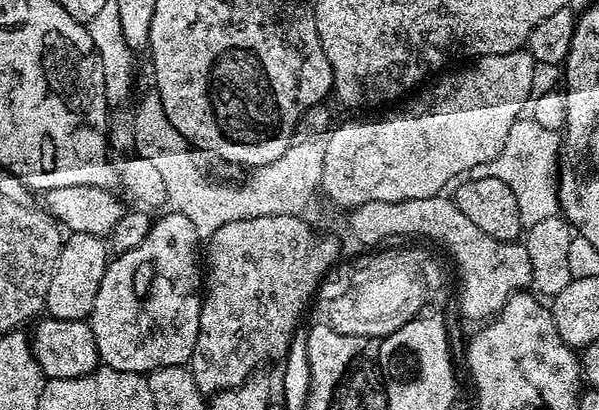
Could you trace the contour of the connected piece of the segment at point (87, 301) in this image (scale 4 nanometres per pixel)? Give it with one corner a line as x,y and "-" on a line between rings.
69,233
63,239
60,247
60,255
54,268
54,276
50,280
50,292
46,292
44,305
47,317
57,318
58,320
85,320
91,315
94,308
94,296
102,293
100,285
102,276
106,272
110,261
110,246
104,238
90,236
89,234

